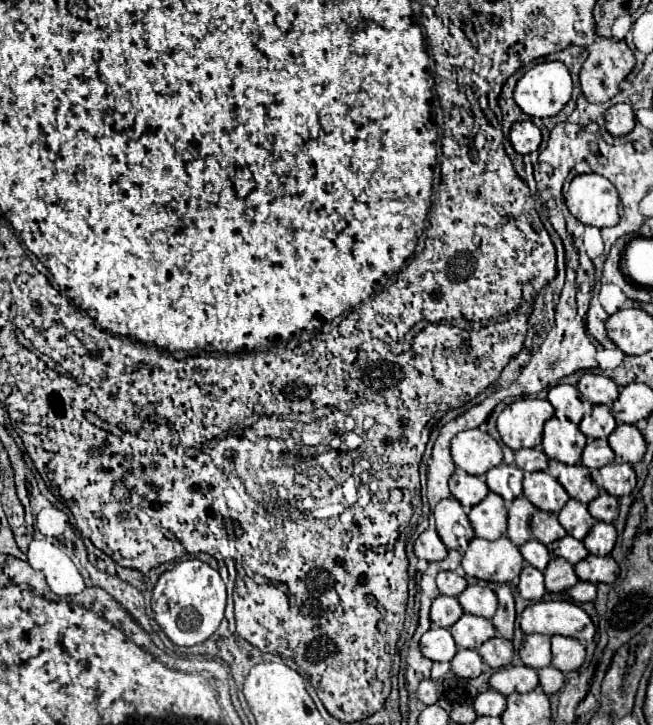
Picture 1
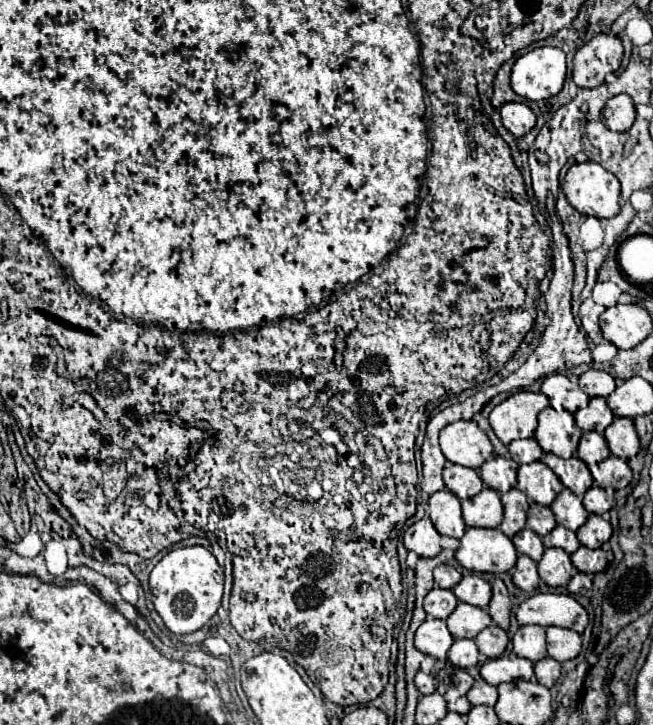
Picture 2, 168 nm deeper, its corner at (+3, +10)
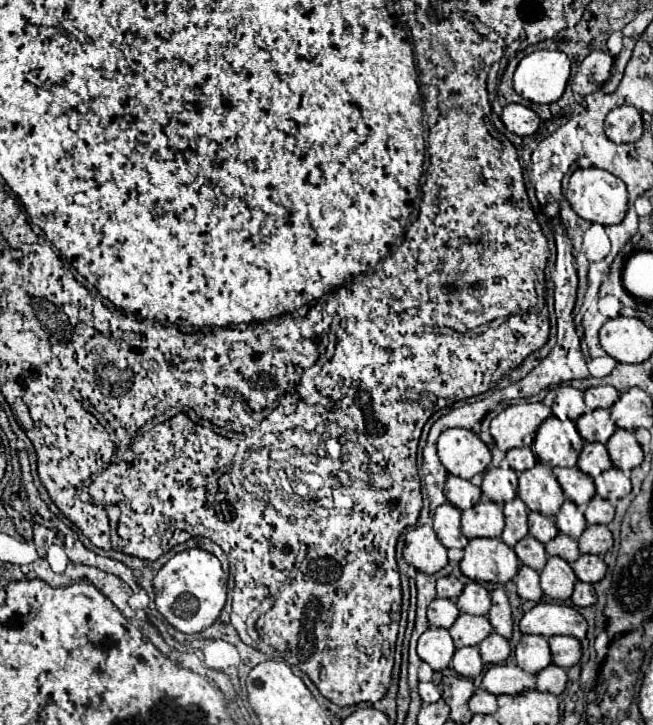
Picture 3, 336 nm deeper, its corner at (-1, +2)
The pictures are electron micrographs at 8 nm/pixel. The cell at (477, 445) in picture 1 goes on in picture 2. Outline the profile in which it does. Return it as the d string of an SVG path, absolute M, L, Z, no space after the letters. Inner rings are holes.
M455 421L441 429L441 451L457 465L479 469L491 455L493 445L475 421Z

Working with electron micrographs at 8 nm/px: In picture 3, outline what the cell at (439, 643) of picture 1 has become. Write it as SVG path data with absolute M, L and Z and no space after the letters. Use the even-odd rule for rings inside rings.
M429 627L417 643L417 655L433 667L433 671L443 671L449 667L449 661L455 653L453 639L449 637L447 629Z

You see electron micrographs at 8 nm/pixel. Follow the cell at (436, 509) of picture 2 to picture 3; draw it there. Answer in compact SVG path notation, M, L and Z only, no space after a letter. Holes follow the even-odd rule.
M443 503L433 513L433 529L435 529L439 541L447 549L453 549L453 547L465 549L465 545L467 545L467 539L461 533L459 519L461 519L461 511L451 503Z

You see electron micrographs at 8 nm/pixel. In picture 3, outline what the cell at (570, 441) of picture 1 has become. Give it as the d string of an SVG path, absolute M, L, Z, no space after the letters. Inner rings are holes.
M547 417L535 435L531 451L539 463L549 467L575 467L577 457L583 449L583 439L577 433L573 421L559 421L557 417Z

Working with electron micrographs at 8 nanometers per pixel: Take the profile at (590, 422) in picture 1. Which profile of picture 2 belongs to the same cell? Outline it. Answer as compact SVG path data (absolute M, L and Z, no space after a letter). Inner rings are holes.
M591 397L589 405L575 413L575 421L583 431L603 433L613 423L613 413L603 397Z

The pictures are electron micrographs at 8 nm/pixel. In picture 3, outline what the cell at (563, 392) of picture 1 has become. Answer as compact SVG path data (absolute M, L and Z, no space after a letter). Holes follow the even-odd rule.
M559 385L555 389L549 389L543 403L549 405L553 409L553 415L561 421L567 421L567 419L575 421L588 410L584 403L583 391L569 385Z

